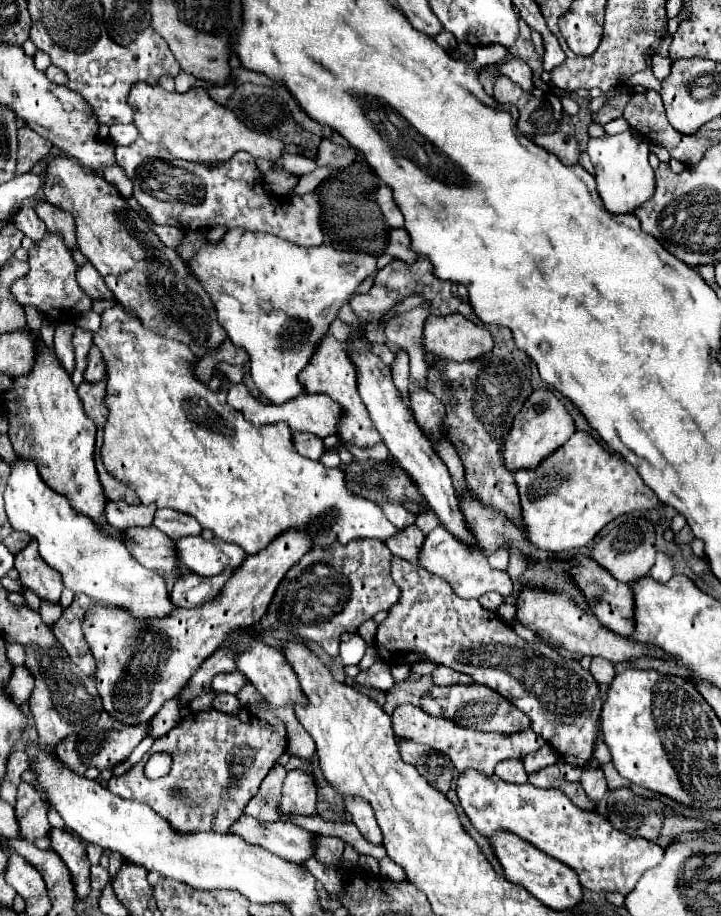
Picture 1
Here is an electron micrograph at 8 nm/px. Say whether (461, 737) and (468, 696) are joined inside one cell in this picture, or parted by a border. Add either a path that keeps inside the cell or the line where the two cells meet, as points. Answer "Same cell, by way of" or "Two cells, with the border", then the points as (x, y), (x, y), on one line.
Two cells, with the border (420, 707), (431, 716), (449, 718), (449, 720), (456, 722), (457, 726), (464, 726), (473, 730), (480, 730), (481, 732), (517, 733), (530, 729)

